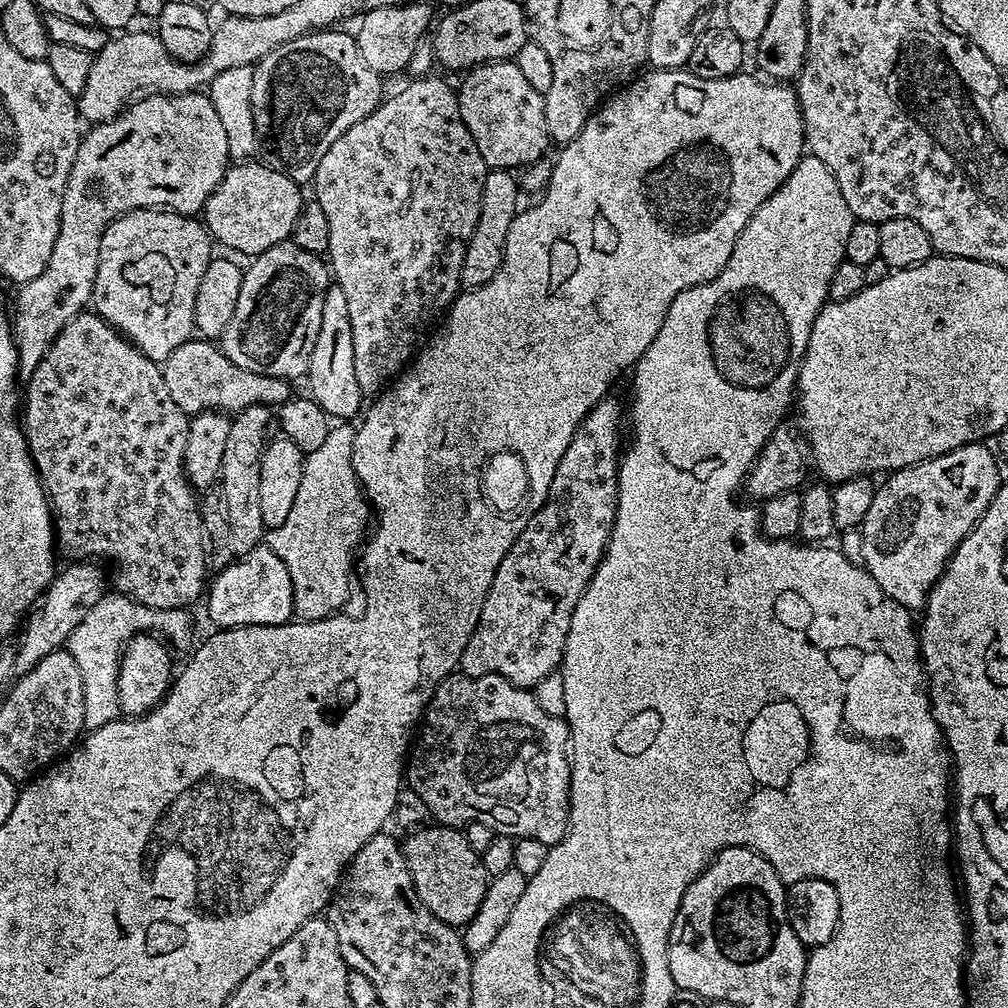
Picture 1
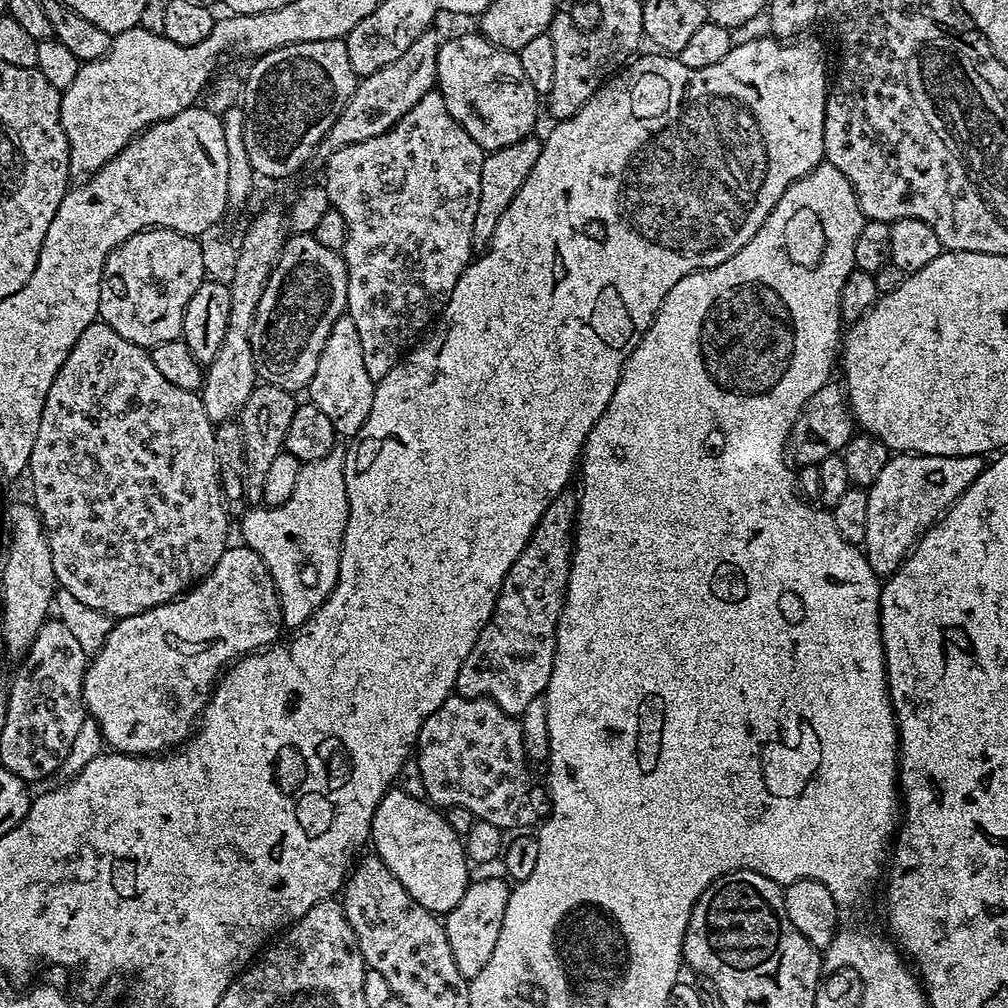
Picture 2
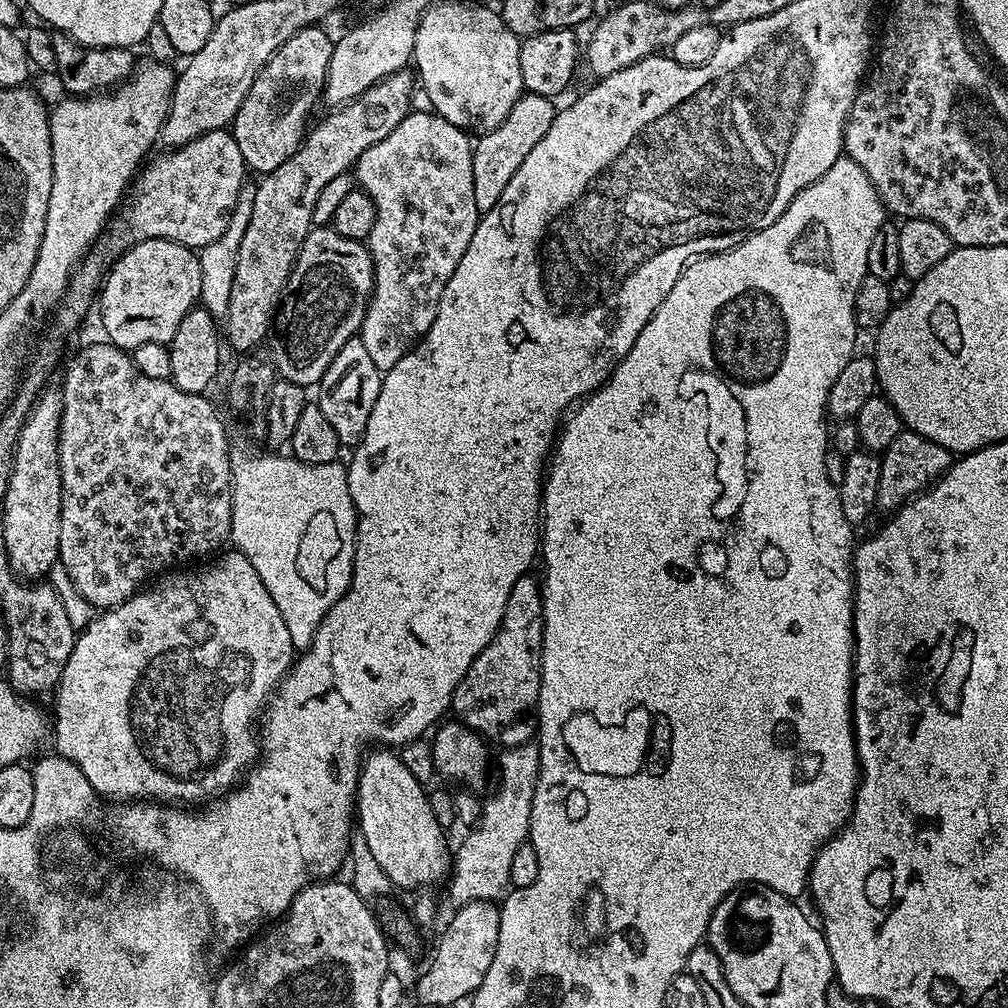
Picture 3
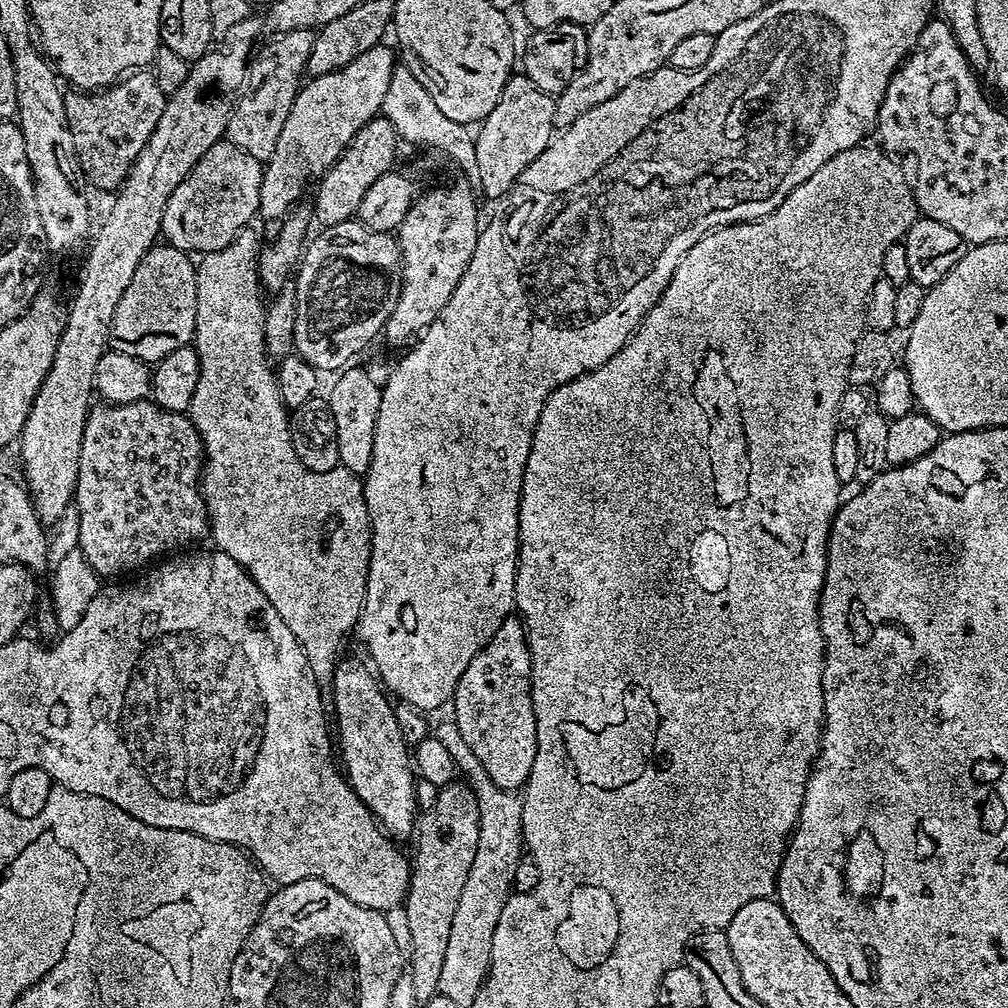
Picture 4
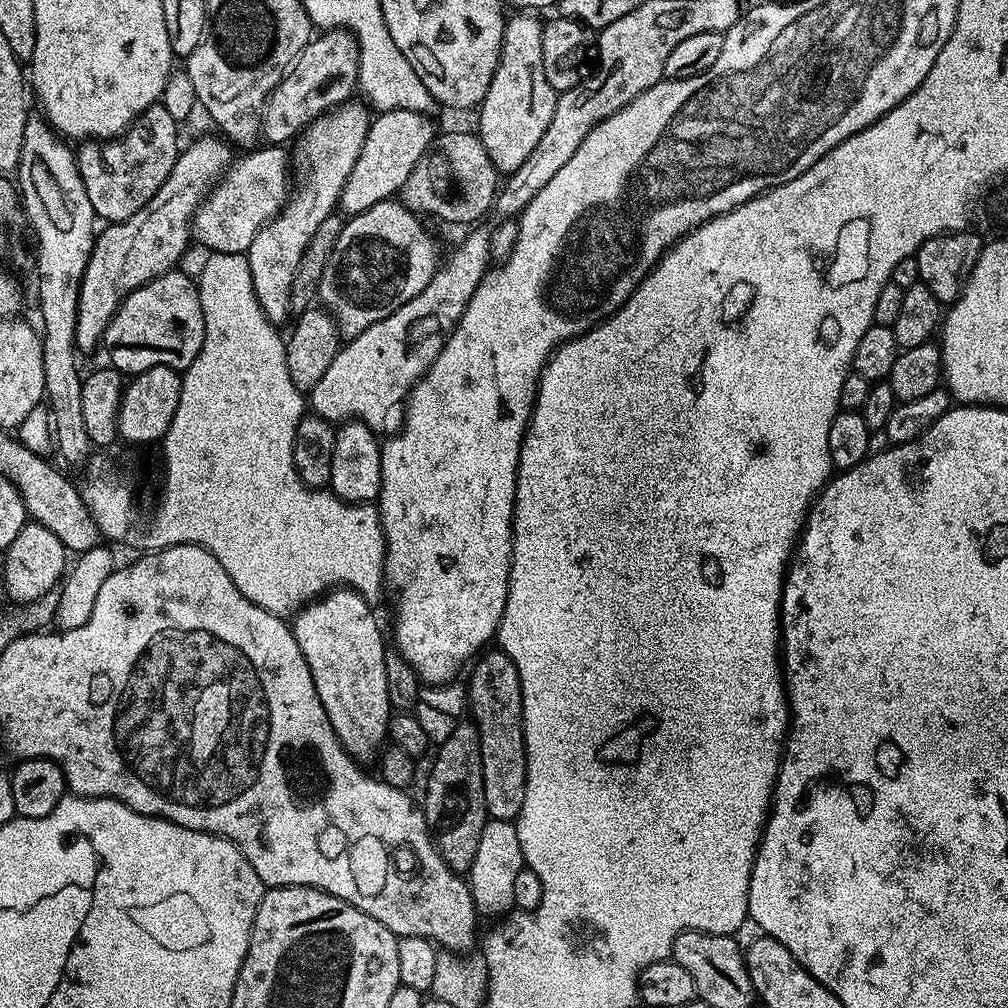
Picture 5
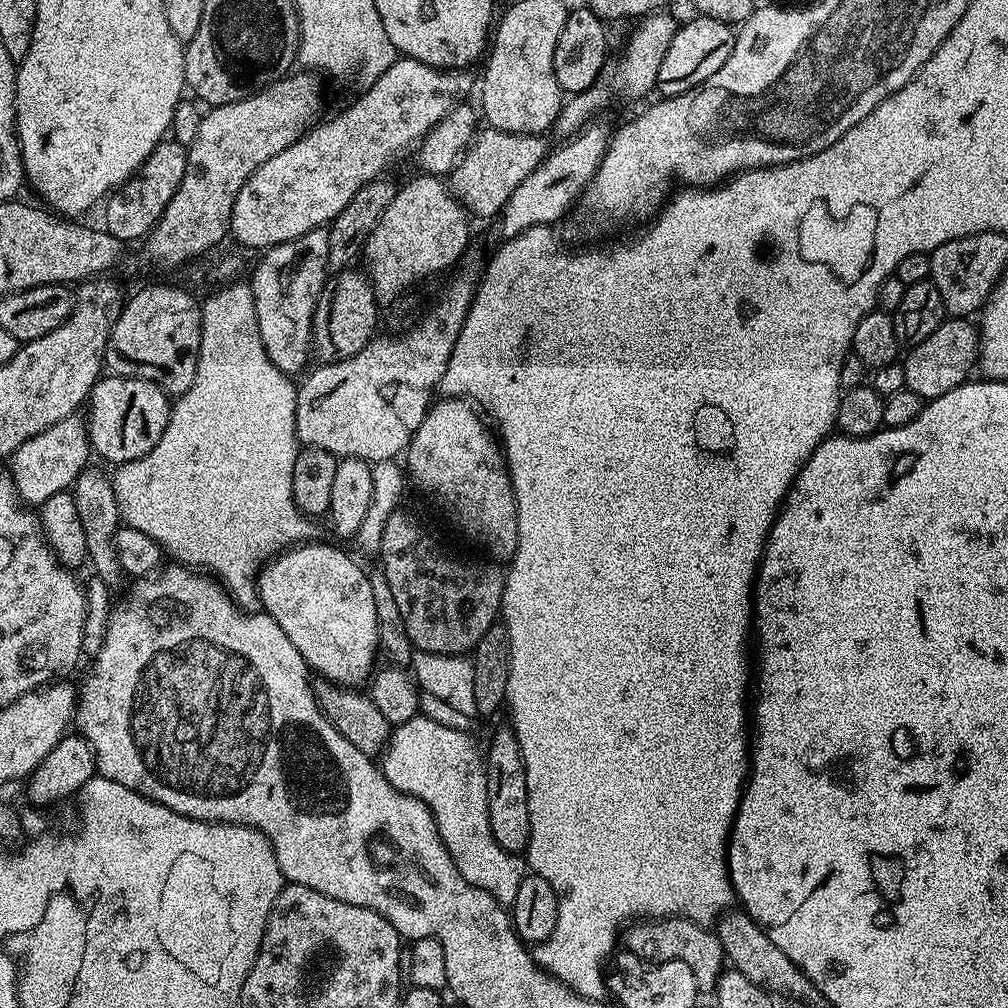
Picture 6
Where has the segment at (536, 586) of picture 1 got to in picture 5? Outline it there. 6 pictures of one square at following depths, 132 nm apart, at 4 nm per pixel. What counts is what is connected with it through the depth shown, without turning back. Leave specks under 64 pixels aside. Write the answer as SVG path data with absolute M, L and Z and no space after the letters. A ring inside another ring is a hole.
M507 651L487 652L471 665L472 677L466 681L466 704L470 712L472 708L470 716L480 735L488 815L494 820L515 821L522 810L522 802L528 800L526 721L522 710L520 672Z

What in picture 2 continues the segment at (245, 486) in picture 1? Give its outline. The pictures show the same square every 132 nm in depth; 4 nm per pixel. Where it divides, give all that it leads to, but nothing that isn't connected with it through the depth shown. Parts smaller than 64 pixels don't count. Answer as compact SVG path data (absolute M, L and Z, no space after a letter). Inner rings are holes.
M263 382L257 383L256 389L246 398L244 409L240 411L238 423L242 430L242 442L246 450L246 466L248 467L248 495L252 502L259 501L263 494L263 482L274 458L284 451L286 430L290 430L290 418L294 418L297 397L291 392L282 390L282 386L274 386Z

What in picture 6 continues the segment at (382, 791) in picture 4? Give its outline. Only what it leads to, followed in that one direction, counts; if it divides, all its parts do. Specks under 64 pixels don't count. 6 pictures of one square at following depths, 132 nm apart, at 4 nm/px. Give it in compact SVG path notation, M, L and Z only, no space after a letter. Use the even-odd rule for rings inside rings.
M305 542L289 547L271 562L261 567L256 578L258 604L274 622L278 622L280 632L294 642L298 654L307 662L309 669L317 677L330 680L341 688L359 689L369 683L373 675L372 663L380 648L378 638L378 614L374 614L374 590L372 577L360 569L360 564L352 556L347 556L332 544L312 544Z

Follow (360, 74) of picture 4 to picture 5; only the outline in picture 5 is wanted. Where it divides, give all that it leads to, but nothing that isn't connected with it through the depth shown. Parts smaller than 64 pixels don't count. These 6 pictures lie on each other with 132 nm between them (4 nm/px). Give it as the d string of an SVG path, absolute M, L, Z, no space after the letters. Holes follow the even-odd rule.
M356 103L338 105L300 133L294 144L294 176L300 181L297 184L295 181L288 203L269 224L254 234L254 242L250 242L248 247L246 255L250 262L250 278L254 278L254 294L266 318L274 325L289 323L290 290L300 269L302 254L306 254L306 246L310 246L310 238L314 238L318 226L337 211L342 186L346 186L346 178L350 178L350 170L354 170L354 162L358 162L358 154L362 154L370 115L363 103Z

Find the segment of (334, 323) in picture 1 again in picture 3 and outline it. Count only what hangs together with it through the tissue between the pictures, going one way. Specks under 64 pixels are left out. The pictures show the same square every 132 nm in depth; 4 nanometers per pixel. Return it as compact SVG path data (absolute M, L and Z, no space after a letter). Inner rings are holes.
M358 338L348 340L346 346L334 354L334 362L326 366L326 374L322 374L318 385L318 403L330 426L334 426L341 445L355 446L360 443L362 434L366 434L366 422L370 422L370 410L374 410L374 402L378 402L381 379L382 373Z

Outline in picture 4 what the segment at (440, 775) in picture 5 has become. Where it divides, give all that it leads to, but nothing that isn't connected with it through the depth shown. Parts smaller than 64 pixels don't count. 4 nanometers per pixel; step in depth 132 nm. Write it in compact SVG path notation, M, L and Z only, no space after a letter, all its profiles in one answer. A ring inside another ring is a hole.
M457 778L452 783L447 784L445 788L440 789L438 800L434 802L434 806L430 806L430 810L420 812L416 827L414 829L414 841L416 840L416 853L410 856L410 864L412 860L412 873L408 876L408 884L406 883L406 895L402 901L404 907L404 920L408 923L408 944L406 940L406 948L412 953L406 956L406 974L412 979L414 984L414 998L417 1005L423 1006L431 996L437 995L436 987L438 986L438 974L442 974L442 961L446 958L446 942L450 940L450 922L454 918L454 909L458 906L458 897L462 895L462 886L466 886L466 878L470 878L470 866L474 862L474 854L478 851L478 800L476 792L463 779Z

